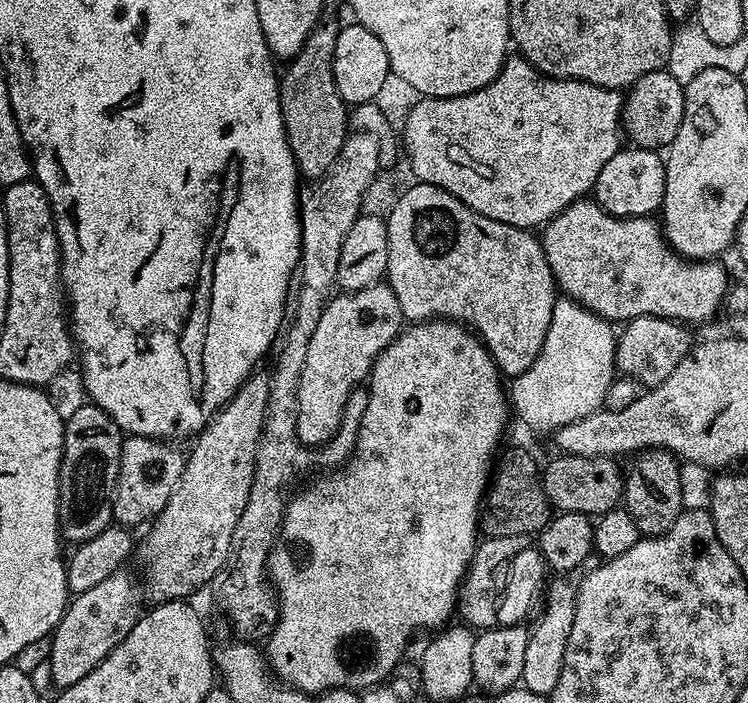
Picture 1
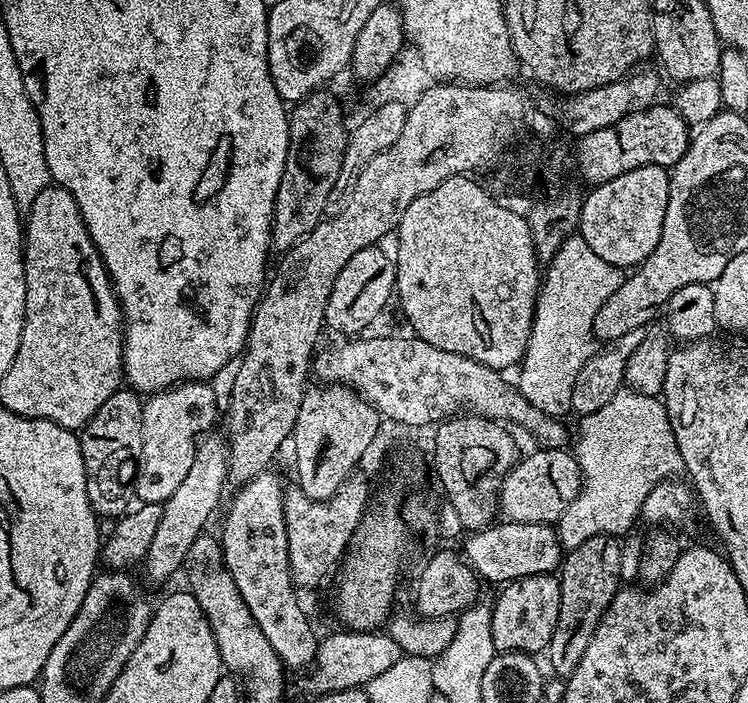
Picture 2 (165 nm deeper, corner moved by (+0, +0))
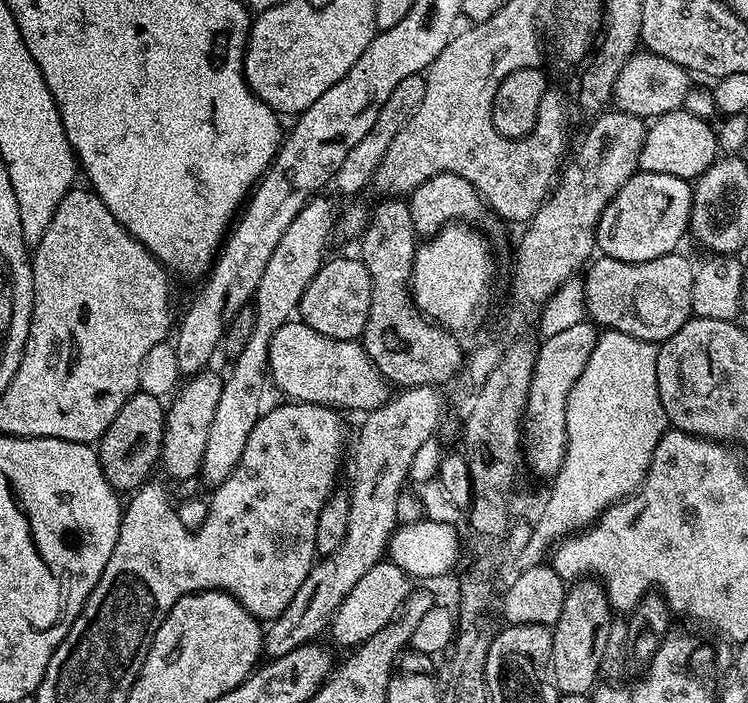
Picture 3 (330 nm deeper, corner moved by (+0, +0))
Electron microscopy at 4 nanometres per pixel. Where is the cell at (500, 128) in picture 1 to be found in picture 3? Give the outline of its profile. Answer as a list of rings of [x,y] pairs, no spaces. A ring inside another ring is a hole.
[[[677,110],[659,117],[645,131],[638,168],[641,172],[674,174],[692,182],[718,159],[717,133],[711,123],[685,110]]]

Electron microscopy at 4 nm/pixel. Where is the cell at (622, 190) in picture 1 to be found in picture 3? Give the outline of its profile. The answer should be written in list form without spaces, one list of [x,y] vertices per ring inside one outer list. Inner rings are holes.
[[[637,171],[623,184],[616,197],[600,215],[596,227],[596,247],[604,256],[626,263],[644,263],[675,253],[680,239],[689,231],[688,213],[692,210],[689,181],[674,174]]]

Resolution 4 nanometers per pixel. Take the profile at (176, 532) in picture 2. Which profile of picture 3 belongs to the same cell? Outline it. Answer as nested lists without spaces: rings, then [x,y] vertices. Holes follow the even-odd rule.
[[[322,196],[315,197],[312,201],[309,201],[308,204],[304,206],[304,208],[295,216],[294,222],[287,227],[286,234],[282,236],[279,240],[278,246],[274,250],[274,254],[271,255],[270,262],[265,264],[263,267],[263,276],[259,280],[259,286],[256,288],[256,295],[254,297],[254,307],[256,310],[256,320],[254,326],[254,332],[250,336],[250,342],[246,343],[246,348],[242,353],[238,354],[232,361],[232,369],[229,370],[228,376],[223,377],[224,385],[222,386],[222,398],[218,398],[218,406],[214,409],[214,422],[210,422],[210,438],[206,438],[206,454],[202,454],[202,462],[200,463],[200,471],[199,475],[201,477],[204,476],[204,480],[208,484],[212,484],[211,486],[218,486],[221,484],[223,480],[230,475],[236,469],[236,463],[240,461],[242,458],[242,450],[246,450],[246,438],[250,438],[250,434],[252,433],[252,428],[256,423],[260,421],[262,415],[262,407],[260,408],[260,395],[264,392],[264,380],[266,384],[266,377],[269,375],[268,371],[268,351],[270,350],[270,342],[273,340],[274,334],[278,332],[279,329],[282,328],[284,324],[293,323],[295,318],[299,315],[299,307],[300,300],[302,294],[305,292],[306,286],[316,277],[318,270],[321,268],[325,258],[326,253],[324,250],[326,248],[326,242],[330,236],[330,232],[334,230],[336,224],[335,215],[332,216],[332,208],[331,206],[322,199]]]

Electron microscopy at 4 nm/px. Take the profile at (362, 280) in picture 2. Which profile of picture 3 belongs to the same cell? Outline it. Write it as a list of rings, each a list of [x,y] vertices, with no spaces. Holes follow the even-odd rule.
[[[340,256],[337,260],[325,259],[316,277],[305,288],[301,296],[299,319],[310,325],[318,334],[329,336],[335,340],[359,341],[364,334],[366,318],[372,311],[372,276],[366,270],[364,261],[359,258],[351,260],[348,256]]]

